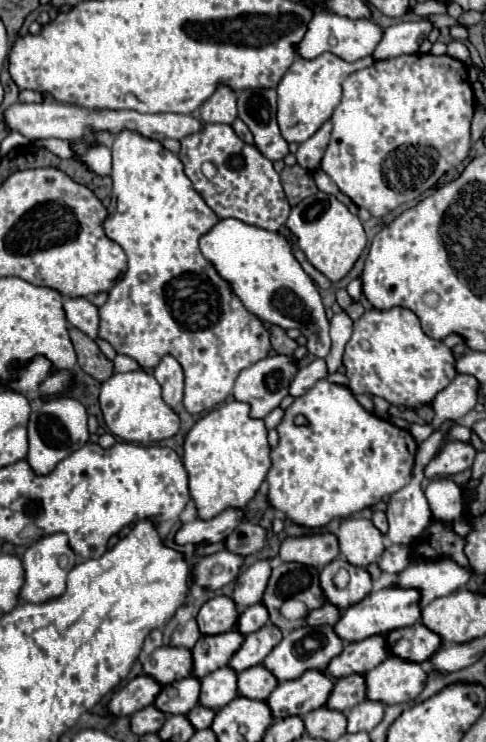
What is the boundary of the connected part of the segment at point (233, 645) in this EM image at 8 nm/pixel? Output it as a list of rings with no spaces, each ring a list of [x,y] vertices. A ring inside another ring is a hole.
[[[236,630],[216,634],[216,636],[202,636],[198,644],[192,648],[192,676],[204,678],[206,674],[222,668],[228,664],[232,654],[240,648],[244,636]]]

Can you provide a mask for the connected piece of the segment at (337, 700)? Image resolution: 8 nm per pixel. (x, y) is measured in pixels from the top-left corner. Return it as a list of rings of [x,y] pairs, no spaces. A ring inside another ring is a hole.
[[[346,676],[342,680],[334,682],[334,688],[328,696],[326,708],[338,710],[338,712],[348,712],[354,708],[354,704],[360,704],[364,696],[364,678],[362,676]]]

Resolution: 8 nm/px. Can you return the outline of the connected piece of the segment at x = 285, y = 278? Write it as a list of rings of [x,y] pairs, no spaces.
[[[226,218],[200,238],[200,250],[214,264],[218,274],[232,284],[234,294],[254,316],[284,330],[298,328],[306,338],[308,352],[316,358],[324,358],[330,352],[330,322],[322,298],[312,278],[292,256],[292,248],[284,236],[244,224],[236,218]]]

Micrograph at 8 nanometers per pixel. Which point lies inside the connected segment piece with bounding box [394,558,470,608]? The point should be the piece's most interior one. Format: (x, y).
(442, 577)

